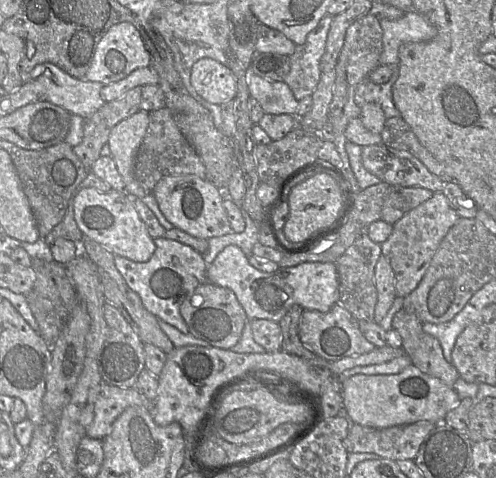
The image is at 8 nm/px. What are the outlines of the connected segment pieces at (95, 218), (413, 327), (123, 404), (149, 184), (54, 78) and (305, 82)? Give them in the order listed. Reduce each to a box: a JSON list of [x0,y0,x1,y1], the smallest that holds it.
[[74,188,156,262],[392,308,460,387],[86,381,154,440],[135,107,206,194],[25,62,105,118],[284,14,334,101]]

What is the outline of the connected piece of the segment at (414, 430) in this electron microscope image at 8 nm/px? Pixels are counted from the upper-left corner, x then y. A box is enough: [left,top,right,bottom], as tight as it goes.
[343,421,439,460]

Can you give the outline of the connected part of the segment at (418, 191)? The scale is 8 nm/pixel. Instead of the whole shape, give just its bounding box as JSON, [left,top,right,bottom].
[381,186,432,225]

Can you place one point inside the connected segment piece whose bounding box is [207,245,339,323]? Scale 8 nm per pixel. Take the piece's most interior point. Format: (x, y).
(312, 285)

